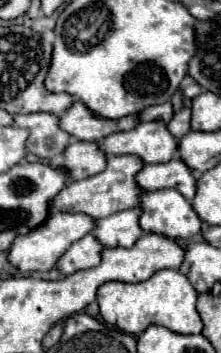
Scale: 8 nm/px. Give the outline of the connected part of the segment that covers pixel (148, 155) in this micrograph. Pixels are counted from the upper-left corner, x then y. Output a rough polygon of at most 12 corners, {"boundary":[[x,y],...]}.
{"boundary":[[162,121],[138,123],[98,143],[106,155],[166,163],[178,141]]}

